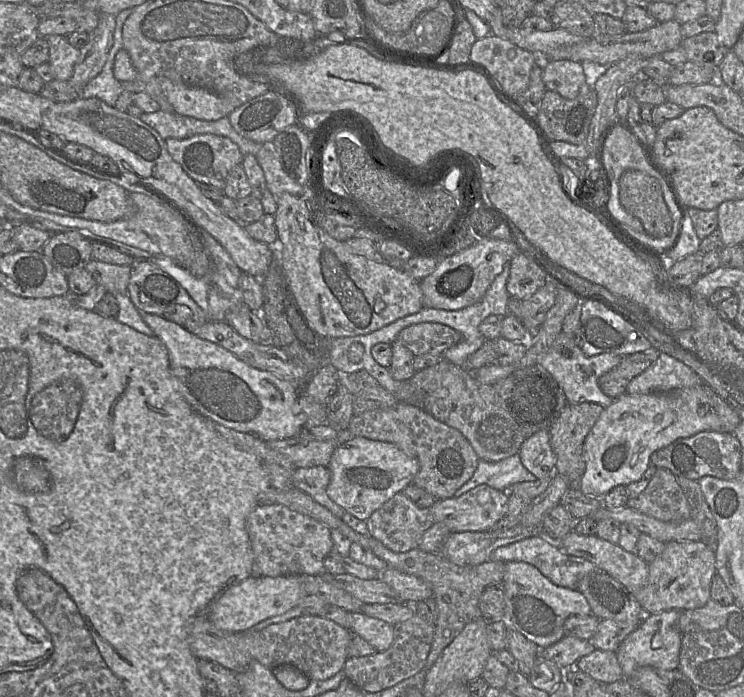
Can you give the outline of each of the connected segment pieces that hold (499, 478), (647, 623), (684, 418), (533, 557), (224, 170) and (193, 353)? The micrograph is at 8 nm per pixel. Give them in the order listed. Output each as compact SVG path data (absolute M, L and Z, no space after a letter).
M518 453L499 461L480 459L473 476L455 492L454 496L459 497L481 484L509 493L515 484L536 479L524 467Z
M671 609L647 617L630 633L616 650L618 663L627 678L639 667L651 666L661 670L679 667L681 633L679 630L680 611Z
M706 383L665 393L645 395L623 394L614 398L611 405L604 409L588 433L584 442L585 471L578 488L587 496L601 498L618 485L628 485L638 481L650 466L652 453L670 445L680 438L693 436L703 431L719 431L721 419L714 404L716 394Z
M542 533L498 547L492 552L490 560L503 562L522 561L532 564L554 584L571 589L577 589L579 579L585 574L599 570L593 563L567 554L557 542L548 539Z
M196 134L185 139L168 138L166 148L171 157L195 181L224 190L229 172L241 165L244 155L236 143L227 137L215 134Z
M142 313L142 318L167 348L177 388L197 413L265 442L294 438L304 427L304 415L298 408L302 387L248 365L225 348L197 337L174 322L149 313Z

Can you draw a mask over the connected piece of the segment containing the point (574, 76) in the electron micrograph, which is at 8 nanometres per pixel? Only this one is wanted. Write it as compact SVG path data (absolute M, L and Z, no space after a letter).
M541 60L543 62L543 82L546 86L546 91L551 90L559 93L566 99L574 99L580 93L586 93L588 84L581 62L570 60Z

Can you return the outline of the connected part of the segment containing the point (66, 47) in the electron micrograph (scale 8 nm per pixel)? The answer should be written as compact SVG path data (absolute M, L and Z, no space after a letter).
M49 35L45 38L48 40L50 47L48 63L54 79L69 81L79 58L80 49L72 46L67 37L62 35Z

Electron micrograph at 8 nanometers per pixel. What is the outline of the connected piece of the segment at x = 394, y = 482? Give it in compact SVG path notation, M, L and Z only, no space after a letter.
M353 437L337 446L328 468L331 471L328 496L349 514L367 520L375 510L412 483L419 471L419 463L392 443Z

